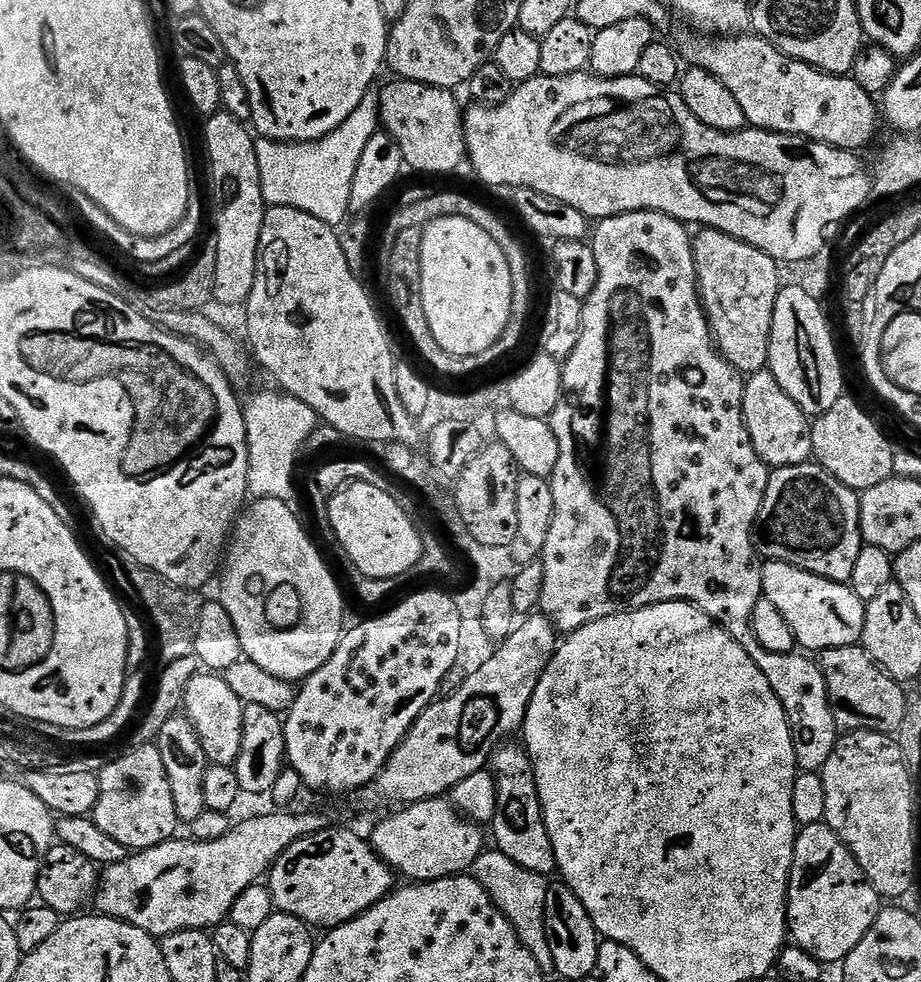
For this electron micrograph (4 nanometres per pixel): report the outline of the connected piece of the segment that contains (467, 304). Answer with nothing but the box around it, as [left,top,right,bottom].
[420,216,513,356]

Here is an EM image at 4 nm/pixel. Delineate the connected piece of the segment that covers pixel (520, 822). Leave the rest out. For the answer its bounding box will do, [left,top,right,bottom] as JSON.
[490,743,557,877]

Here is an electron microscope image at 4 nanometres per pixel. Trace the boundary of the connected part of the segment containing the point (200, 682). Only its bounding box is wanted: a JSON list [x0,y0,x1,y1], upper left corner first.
[182,674,244,768]

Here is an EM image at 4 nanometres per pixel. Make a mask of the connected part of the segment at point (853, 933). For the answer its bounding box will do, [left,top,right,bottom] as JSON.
[788,822,881,965]

